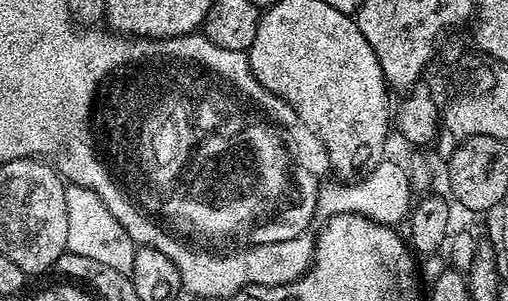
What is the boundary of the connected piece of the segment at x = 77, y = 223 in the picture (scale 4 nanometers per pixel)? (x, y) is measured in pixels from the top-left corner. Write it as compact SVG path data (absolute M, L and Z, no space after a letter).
M69 183L66 187L66 242L68 251L91 258L92 261L102 262L111 269L131 273L134 266L138 246L122 230L122 222L110 214L110 206L98 198L92 188Z

